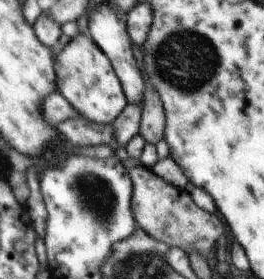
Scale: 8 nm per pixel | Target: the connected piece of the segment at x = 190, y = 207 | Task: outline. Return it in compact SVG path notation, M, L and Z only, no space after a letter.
M143 165L129 168L128 172L133 182L133 212L137 227L167 247L181 248L188 256L197 252L206 259L216 241L225 233L225 228L216 214L208 214L199 208L187 189L168 184Z

